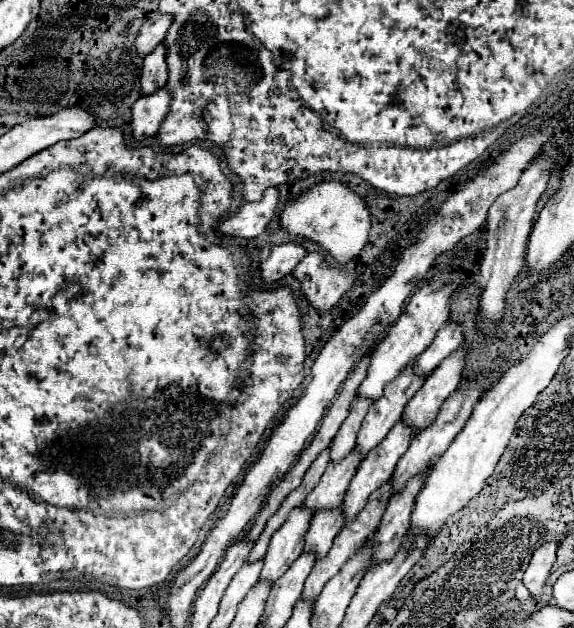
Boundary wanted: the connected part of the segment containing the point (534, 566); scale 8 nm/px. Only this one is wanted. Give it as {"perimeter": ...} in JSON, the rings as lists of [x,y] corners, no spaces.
{"perimeter":[[[546,542],[530,558],[530,564],[524,572],[524,584],[532,596],[542,594],[546,578],[550,576],[550,568],[556,560],[556,546],[558,546],[558,542]]]}

